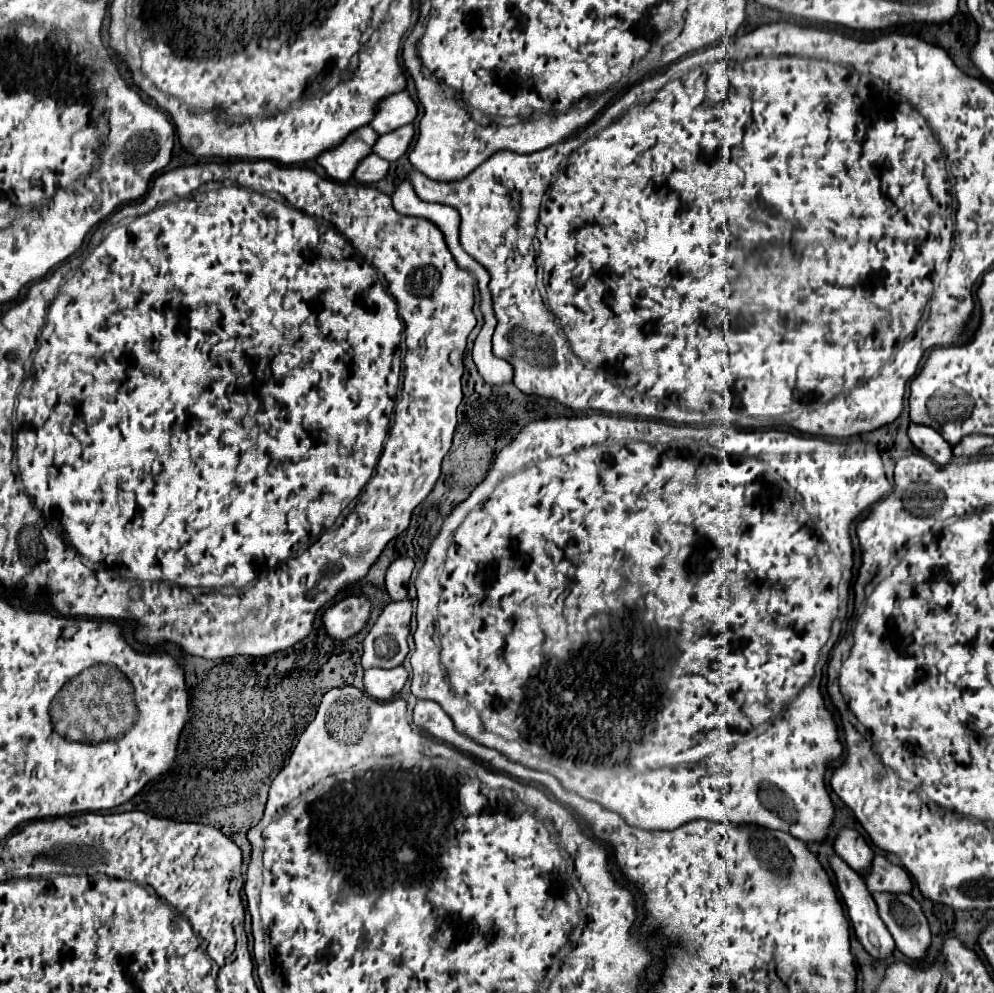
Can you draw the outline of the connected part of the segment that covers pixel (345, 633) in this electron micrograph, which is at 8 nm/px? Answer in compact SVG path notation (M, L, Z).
M350 596L328 608L322 616L324 628L332 638L346 640L364 628L370 614L370 600L364 596Z

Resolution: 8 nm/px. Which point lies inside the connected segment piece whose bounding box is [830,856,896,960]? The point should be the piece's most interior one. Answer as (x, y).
(869, 929)

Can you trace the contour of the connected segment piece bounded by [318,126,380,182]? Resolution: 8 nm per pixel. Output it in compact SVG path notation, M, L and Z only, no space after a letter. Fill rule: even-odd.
M364 126L364 130L356 130L340 150L328 150L328 154L320 154L318 164L324 166L328 176L336 178L338 182L348 182L354 176L356 166L362 158L372 154L372 148L380 136L370 128Z

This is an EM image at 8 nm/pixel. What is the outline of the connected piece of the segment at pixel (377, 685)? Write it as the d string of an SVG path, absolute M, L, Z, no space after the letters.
M404 666L398 668L372 668L364 672L364 688L366 694L374 700L390 700L394 698L406 684L408 672L404 670Z

